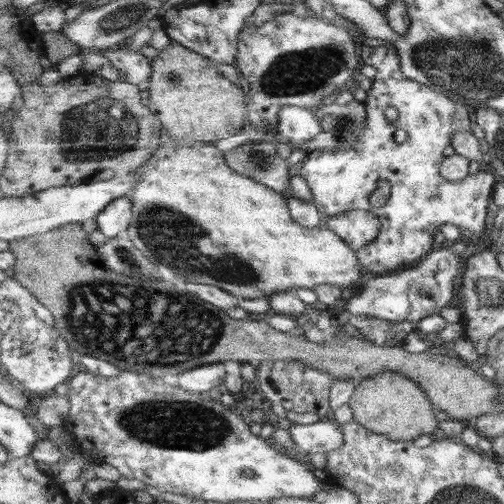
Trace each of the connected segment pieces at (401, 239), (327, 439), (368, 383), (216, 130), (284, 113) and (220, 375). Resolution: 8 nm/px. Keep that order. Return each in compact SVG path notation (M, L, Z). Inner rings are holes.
M363 46L361 48L365 63L379 70L375 78L375 85L367 92L364 103L367 113L366 122L352 121L342 118L338 124L337 136L343 142L340 149L334 152L315 150L308 154L305 166L300 168L300 175L307 180L311 187L311 194L316 207L324 216L337 216L353 209L365 209L374 212L382 222L378 237L365 245L358 252L361 265L371 275L390 274L417 264L423 260L434 248L433 236L445 225L454 225L466 235L483 236L487 230L487 216L489 216L489 198L493 198L493 186L499 178L495 173L479 171L467 177L451 181L441 175L441 167L446 157L443 155L447 146L452 146L456 131L472 130L474 111L470 106L449 98L449 96L433 90L430 86L409 79L401 67L401 58L394 46ZM387 106L393 106L397 112L397 120L389 122L385 116ZM404 130L407 138L404 142L395 140L395 132ZM387 180L390 184L390 198L385 205L371 206L371 194L377 190L377 182Z
M331 418L311 424L287 424L287 428L305 454L331 452L345 446L345 433L341 425Z
M385 371L359 380L348 404L354 420L364 424L369 430L385 433L396 441L413 441L423 434L432 436L440 428L439 419L433 411L435 406L425 389L403 373Z
M173 41L167 48L159 51L152 61L153 75L149 80L149 108L153 111L173 136L171 141L195 140L201 143L212 144L218 140L239 134L245 124L250 122L248 102L243 88L225 78L219 72L218 66L205 56L189 50L187 46Z
M291 105L281 108L279 126L282 140L297 146L309 144L311 140L315 140L315 136L325 131L314 110Z
M229 362L211 363L189 370L175 378L178 386L192 393L209 392L219 384L224 384L225 376L232 368Z

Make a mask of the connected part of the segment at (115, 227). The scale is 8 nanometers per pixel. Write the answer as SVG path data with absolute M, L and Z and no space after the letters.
M125 195L117 198L111 203L99 216L99 230L107 238L115 238L115 236L126 235L131 222L133 222L133 199L131 195Z

